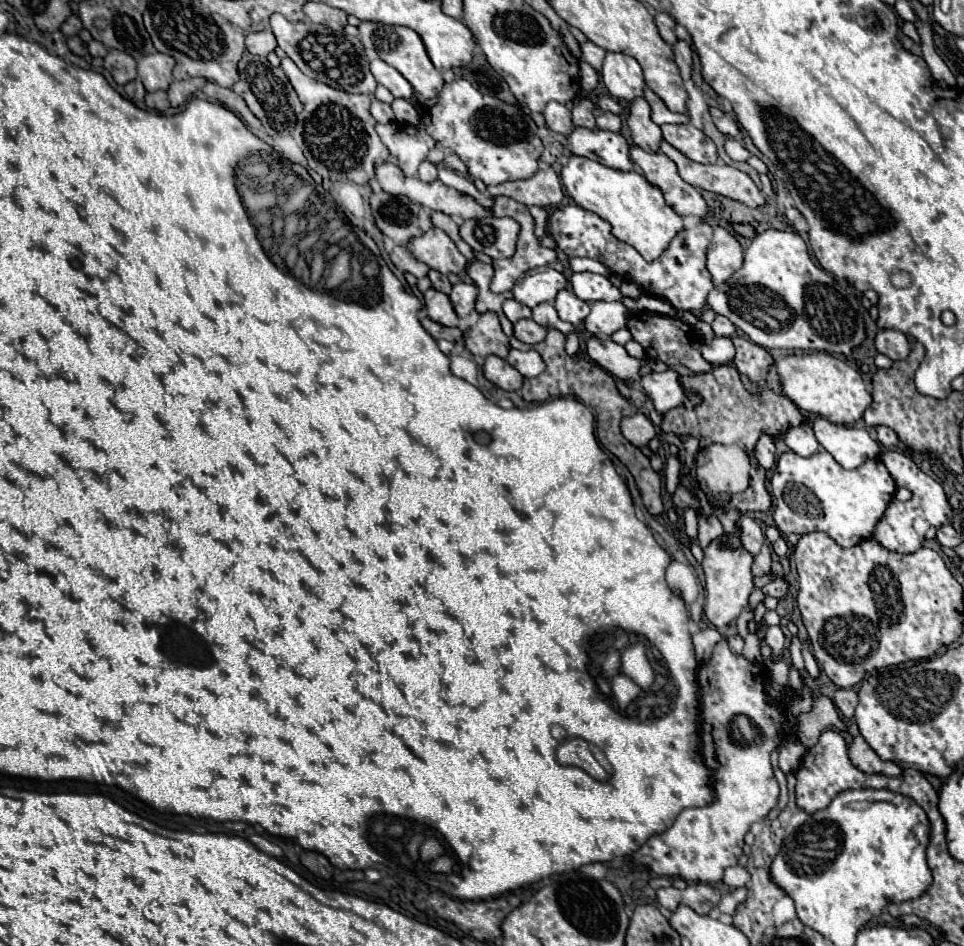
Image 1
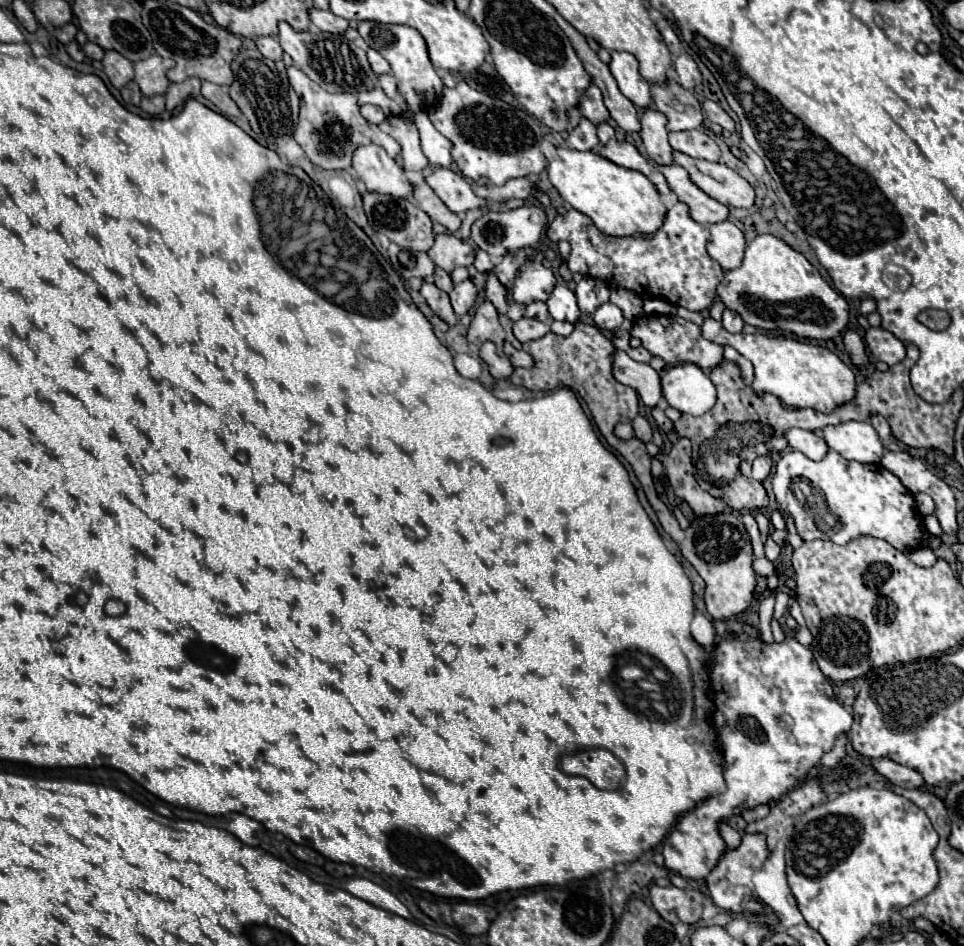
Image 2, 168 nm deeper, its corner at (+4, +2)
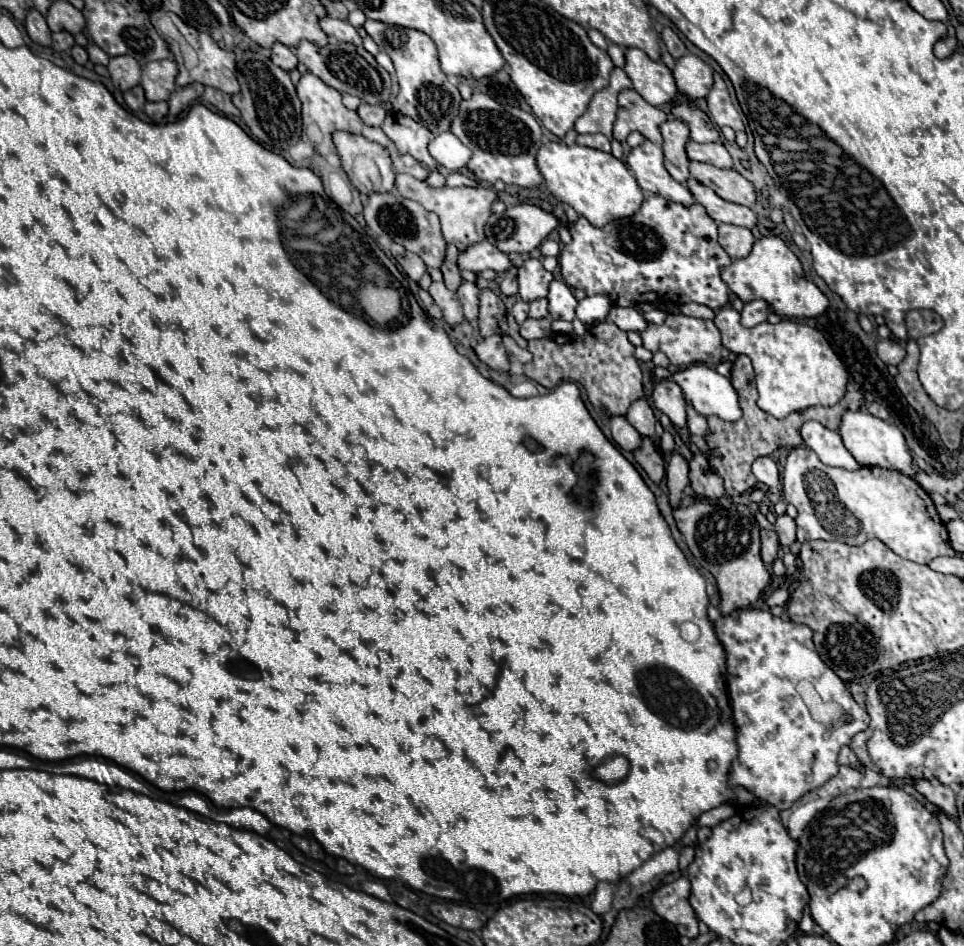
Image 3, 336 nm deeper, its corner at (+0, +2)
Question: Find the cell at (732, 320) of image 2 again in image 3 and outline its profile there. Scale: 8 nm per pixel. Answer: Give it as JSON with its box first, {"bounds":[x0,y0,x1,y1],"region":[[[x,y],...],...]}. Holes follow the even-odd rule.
{"bounds":[741,301,769,327],"region":[[[749,301],[749,303],[745,303],[745,307],[741,311],[741,325],[755,327],[767,319],[767,313],[769,313],[769,309],[767,309],[765,301]]]}

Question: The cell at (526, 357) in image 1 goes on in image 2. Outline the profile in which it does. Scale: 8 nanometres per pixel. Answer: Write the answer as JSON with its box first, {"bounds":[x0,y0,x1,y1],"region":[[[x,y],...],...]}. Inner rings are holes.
{"bounds":[505,341,533,367],"region":[[[505,341],[505,355],[509,357],[513,367],[533,367],[533,357],[529,353],[525,353],[523,349],[515,349],[509,341]]]}

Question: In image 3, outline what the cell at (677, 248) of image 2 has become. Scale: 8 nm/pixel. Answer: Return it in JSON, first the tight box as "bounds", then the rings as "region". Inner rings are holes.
{"bounds":[561,195,731,311],"region":[[[651,195],[643,201],[641,209],[633,217],[611,221],[603,229],[597,229],[585,217],[579,217],[569,225],[569,231],[573,239],[561,251],[561,273],[567,285],[575,289],[581,287],[587,291],[587,295],[605,293],[615,305],[621,307],[639,303],[699,303],[715,311],[729,303],[729,289],[721,281],[721,269],[723,265],[731,265],[731,257],[717,243],[717,223],[707,215],[701,203],[691,203],[685,207],[681,203]]]}

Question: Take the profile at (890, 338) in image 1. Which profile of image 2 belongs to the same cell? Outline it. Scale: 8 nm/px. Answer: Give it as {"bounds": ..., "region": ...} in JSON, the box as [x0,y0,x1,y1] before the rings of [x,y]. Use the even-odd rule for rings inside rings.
{"bounds":[865,327,905,365],"region":[[[871,327],[865,333],[865,343],[871,355],[879,361],[885,361],[887,365],[895,365],[905,359],[905,345],[897,337],[893,337],[893,333],[881,327]]]}

